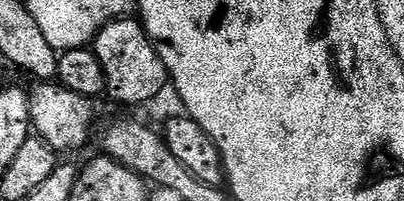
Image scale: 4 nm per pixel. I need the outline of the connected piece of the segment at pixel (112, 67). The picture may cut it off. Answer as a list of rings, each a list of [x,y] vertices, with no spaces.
[[[118,19],[97,32],[91,42],[103,67],[105,87],[108,96],[113,96],[121,105],[145,105],[153,101],[167,89],[169,73],[163,59],[159,59],[157,49],[145,34],[145,27],[137,19]]]

